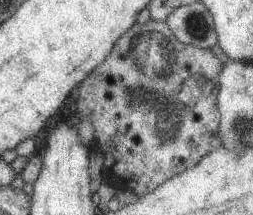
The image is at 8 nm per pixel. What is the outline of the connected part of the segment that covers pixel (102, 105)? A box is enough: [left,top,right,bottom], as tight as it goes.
[76,19,222,197]

